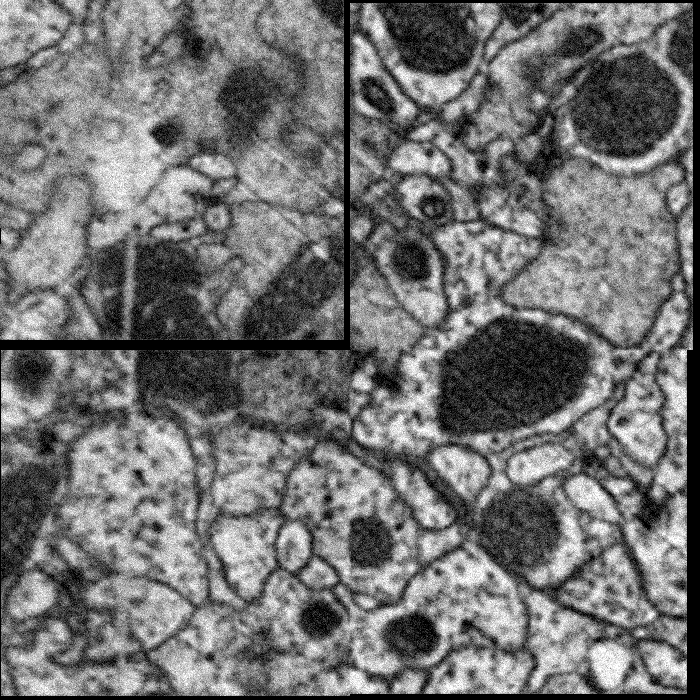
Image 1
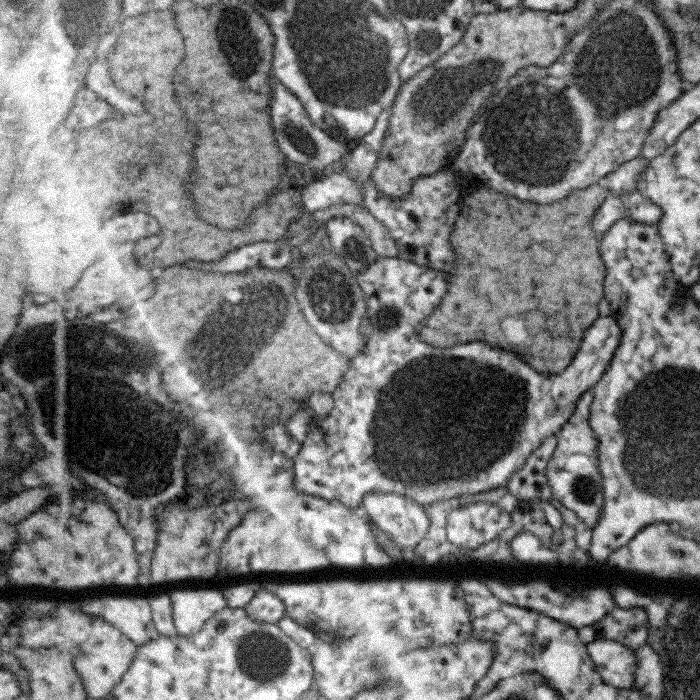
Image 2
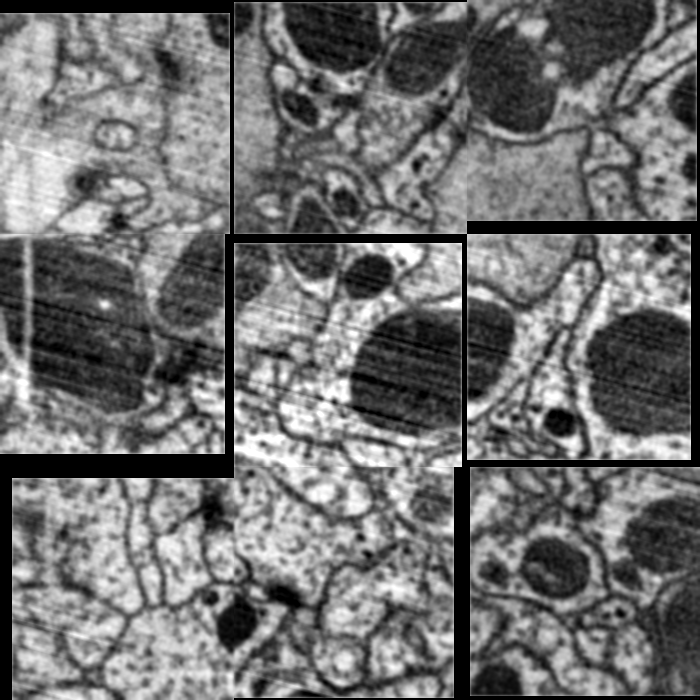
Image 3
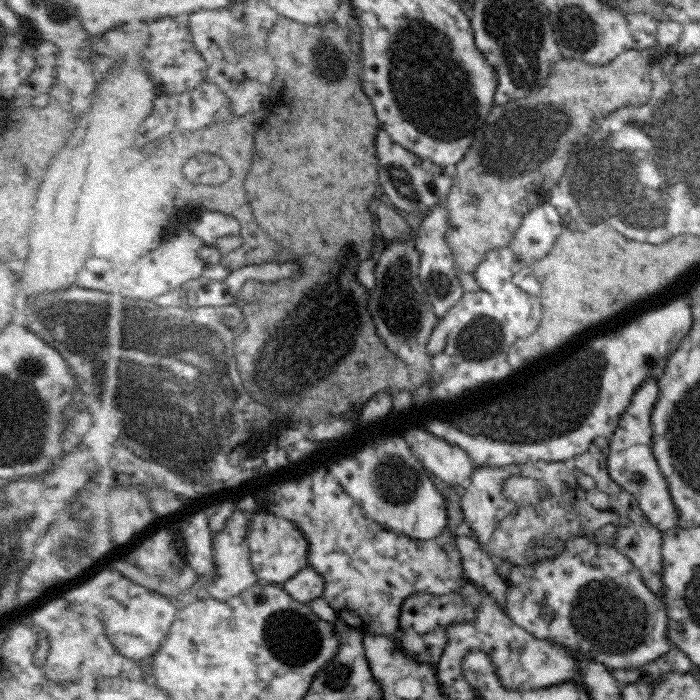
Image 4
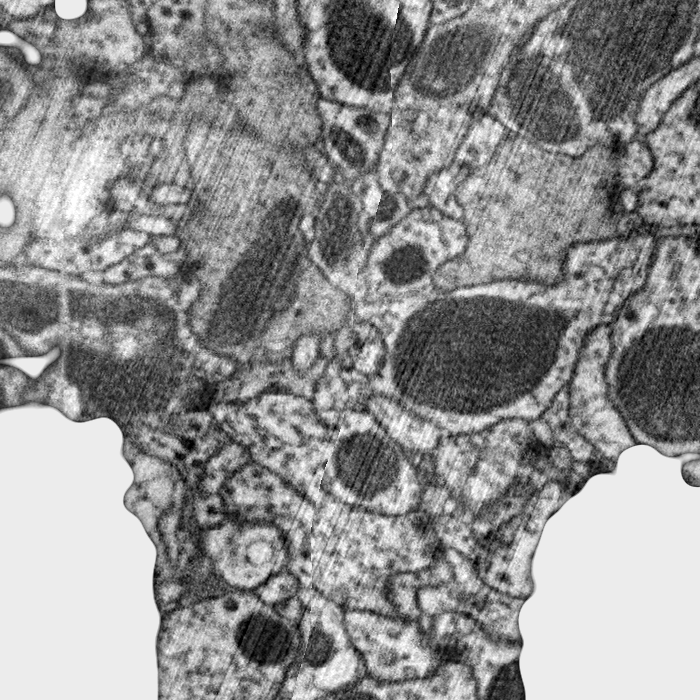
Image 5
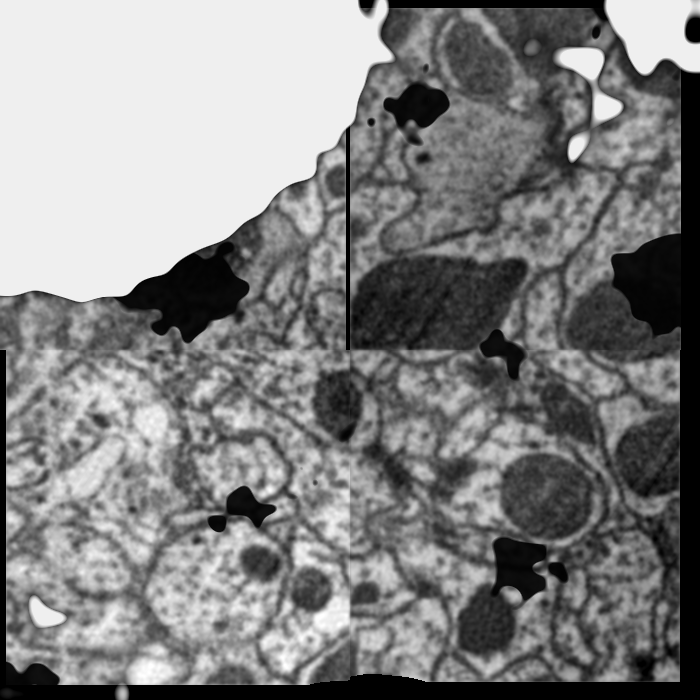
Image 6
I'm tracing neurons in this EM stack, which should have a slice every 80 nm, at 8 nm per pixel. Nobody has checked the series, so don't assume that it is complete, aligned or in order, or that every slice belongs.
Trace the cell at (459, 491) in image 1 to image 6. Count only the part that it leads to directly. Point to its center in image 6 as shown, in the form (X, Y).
(334, 318)

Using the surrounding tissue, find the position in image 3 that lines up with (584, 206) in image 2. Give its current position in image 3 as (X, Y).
(567, 148)

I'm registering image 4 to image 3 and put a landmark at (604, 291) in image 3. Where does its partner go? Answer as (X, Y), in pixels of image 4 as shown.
(691, 345)

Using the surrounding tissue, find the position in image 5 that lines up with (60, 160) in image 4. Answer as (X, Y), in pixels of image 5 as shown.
(0, 146)

